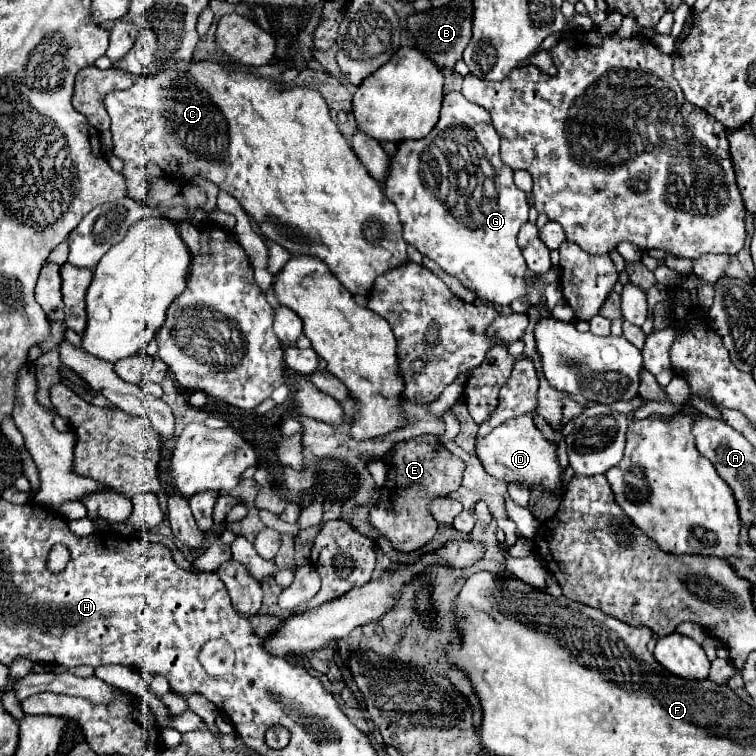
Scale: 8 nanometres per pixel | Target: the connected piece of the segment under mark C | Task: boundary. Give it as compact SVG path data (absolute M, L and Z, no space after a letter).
M209 58L209 60L201 60L201 62L177 62L173 68L163 68L157 74L149 74L149 76L137 76L133 86L127 90L115 90L103 96L103 104L111 116L111 134L113 134L113 154L117 158L123 160L123 168L121 174L125 176L125 186L127 186L127 198L133 198L139 204L145 204L151 194L151 186L155 178L161 176L171 176L171 172L175 170L181 178L189 180L199 176L205 178L209 182L213 182L219 190L225 190L227 194L231 194L247 212L247 216L253 218L253 222L257 224L259 232L263 232L263 238L269 242L279 244L281 248L285 248L289 254L293 256L313 256L323 260L329 270L335 274L335 278L351 292L351 294L363 294L367 296L371 292L373 280L375 276L397 268L399 264L403 264L407 260L407 244L401 236L401 224L399 224L399 216L397 216L397 208L393 208L393 202L385 198L381 184L377 184L367 168L361 164L361 160L357 160L357 154L351 150L351 146L347 144L347 140L341 136L341 132L337 130L335 122L329 116L329 108L325 98L315 90L315 88L303 88L303 86L295 86L295 88L283 88L279 84L275 84L269 78L261 78L257 74L245 72L245 70L231 70L229 66L223 66L221 62Z

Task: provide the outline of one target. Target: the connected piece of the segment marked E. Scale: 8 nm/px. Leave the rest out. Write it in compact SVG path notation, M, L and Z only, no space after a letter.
M425 434L419 438L413 438L409 442L401 442L395 444L389 452L389 472L387 472L387 482L381 488L381 496L379 502L371 508L367 522L381 534L385 536L393 548L397 552L415 552L419 548L423 548L427 542L431 542L433 538L433 516L427 512L429 500L437 498L437 496L447 496L453 490L457 490L461 486L461 478L463 478L463 470L465 470L465 462L457 456L453 456L451 452L445 450L445 446L439 442L437 436Z

